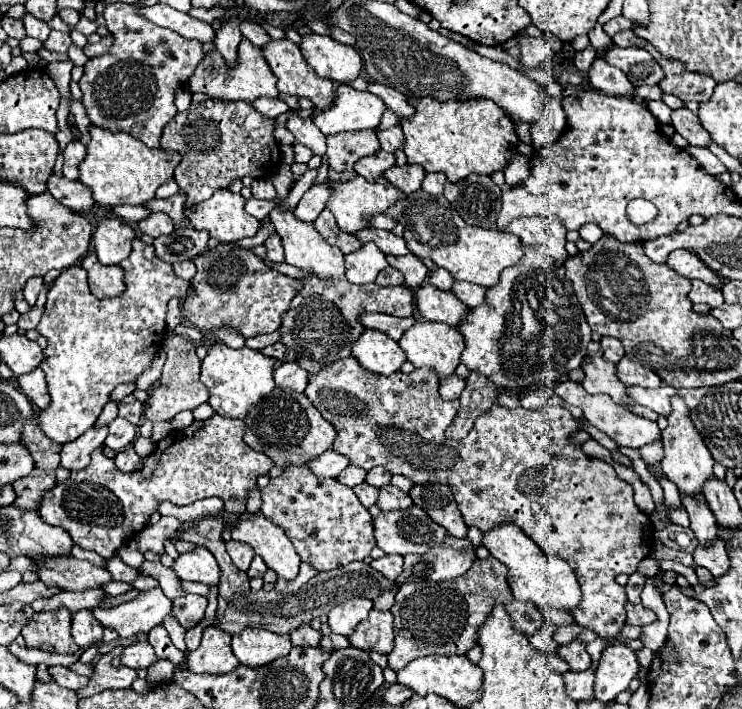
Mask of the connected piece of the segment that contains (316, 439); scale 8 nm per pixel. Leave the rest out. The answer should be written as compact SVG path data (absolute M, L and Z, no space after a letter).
M275 388L273 394L259 406L253 406L249 416L245 418L245 424L245 442L253 446L253 450L269 454L269 458L273 458L277 466L283 466L287 462L305 466L323 452L331 450L337 438L337 430L321 416L321 412L309 402L305 394L281 388Z

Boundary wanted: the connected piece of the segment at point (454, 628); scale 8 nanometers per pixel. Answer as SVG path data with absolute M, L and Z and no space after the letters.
M489 556L485 560L475 560L469 572L465 572L463 576L453 578L449 582L441 582L441 584L407 582L407 584L403 584L395 596L395 604L391 606L391 614L395 616L395 648L387 656L389 668L397 672L403 666L407 666L411 660L429 656L429 654L467 654L477 644L479 626L483 624L483 620L487 620L491 616L491 610L497 604L501 604L507 610L507 614L513 622L513 630L517 630L525 636L533 636L543 626L543 616L533 604L517 602L513 598L511 588L507 586L507 568L503 562L497 562L497 558L493 558L493 556Z

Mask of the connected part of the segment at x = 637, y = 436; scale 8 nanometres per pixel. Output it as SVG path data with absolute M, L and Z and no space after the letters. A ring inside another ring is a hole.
M561 382L555 386L555 394L559 394L567 404L571 406L579 406L585 414L585 418L589 420L589 424L593 424L595 428L599 428L601 432L605 432L607 436L611 436L619 446L627 446L627 448L641 448L649 442L661 442L661 430L657 426L657 422L651 422L647 418L641 418L637 414L633 414L629 408L619 406L617 402L613 402L613 398L609 396L591 396L589 392L585 392L585 388L577 382Z

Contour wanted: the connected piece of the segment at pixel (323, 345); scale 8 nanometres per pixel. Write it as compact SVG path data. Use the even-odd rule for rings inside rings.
M279 206L269 214L277 234L283 240L285 262L293 264L301 270L307 270L309 276L301 278L303 288L291 300L289 310L281 316L279 338L285 346L289 346L297 358L295 362L305 368L309 374L319 374L323 368L331 366L337 360L351 356L351 348L355 340L363 334L361 316L367 312L387 312L393 316L413 316L413 292L407 286L391 286L381 288L377 284L371 286L355 286L345 278L343 252L337 246L327 244L321 234L313 228L313 224L305 224L293 216L293 210L283 212Z

